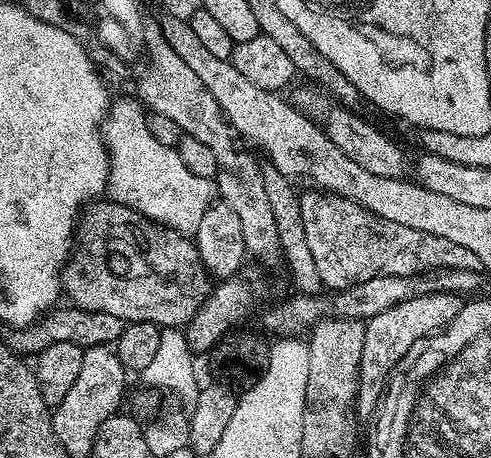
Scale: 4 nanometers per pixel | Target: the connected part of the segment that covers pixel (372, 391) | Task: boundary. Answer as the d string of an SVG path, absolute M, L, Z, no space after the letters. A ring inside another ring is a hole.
M437 292L432 296L418 296L403 304L395 304L395 308L387 308L387 312L381 312L379 316L365 322L363 356L359 360L355 403L358 415L372 415L376 411L391 381L391 375L394 373L392 370L401 361L404 363L418 349L419 344L432 338L434 334L441 333L445 327L449 326L451 320L455 320L455 316L461 311L462 305L460 297Z

